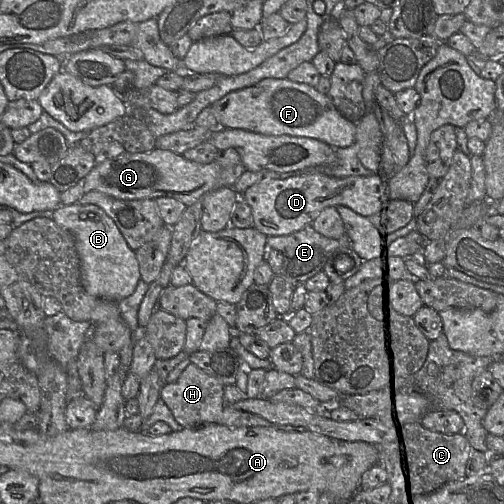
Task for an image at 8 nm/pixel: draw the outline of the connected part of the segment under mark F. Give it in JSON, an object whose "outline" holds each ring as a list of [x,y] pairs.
{"outline":[[[265,78],[255,85],[226,94],[211,105],[214,117],[225,128],[240,128],[266,135],[292,135],[318,139],[334,149],[356,143],[357,125],[343,116],[328,94],[287,78]]]}

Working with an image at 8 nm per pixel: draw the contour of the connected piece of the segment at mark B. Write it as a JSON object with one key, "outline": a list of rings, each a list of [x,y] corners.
{"outline":[[[79,203],[61,205],[50,213],[50,217],[74,236],[80,260],[81,283],[89,295],[118,302],[135,291],[141,279],[135,252],[115,222],[100,207]]]}

